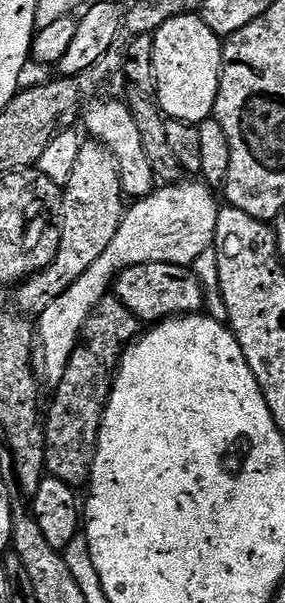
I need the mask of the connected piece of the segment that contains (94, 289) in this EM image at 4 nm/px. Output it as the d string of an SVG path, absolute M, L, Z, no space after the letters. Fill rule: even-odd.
M199 183L160 186L148 196L137 199L133 203L136 205L125 211L118 234L114 234L110 246L102 250L94 266L90 266L90 270L86 270L86 274L82 274L82 278L78 278L78 282L62 294L62 298L54 298L54 302L50 302L50 306L46 306L46 310L37 317L36 340L39 347L40 344L44 347L45 381L48 379L53 386L65 383L72 352L82 339L82 329L101 301L109 295L122 270L154 262L192 266L204 250L213 247L221 205L216 204L212 197L213 189L207 183Z

